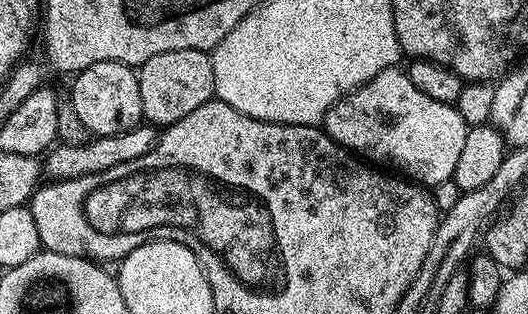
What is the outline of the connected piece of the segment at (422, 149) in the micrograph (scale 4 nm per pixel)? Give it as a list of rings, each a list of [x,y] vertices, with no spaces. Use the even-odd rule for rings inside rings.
[[[398,66],[383,68],[365,84],[345,93],[326,111],[324,131],[337,144],[375,165],[391,164],[395,173],[405,174],[411,181],[423,186],[435,186],[453,177],[456,158],[460,158],[460,149],[464,146],[468,125],[454,104],[428,98],[411,82],[409,75],[400,69]]]

